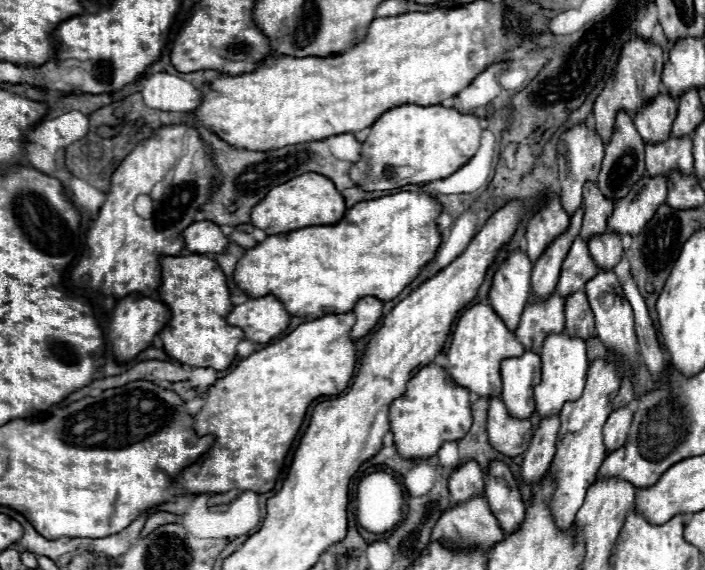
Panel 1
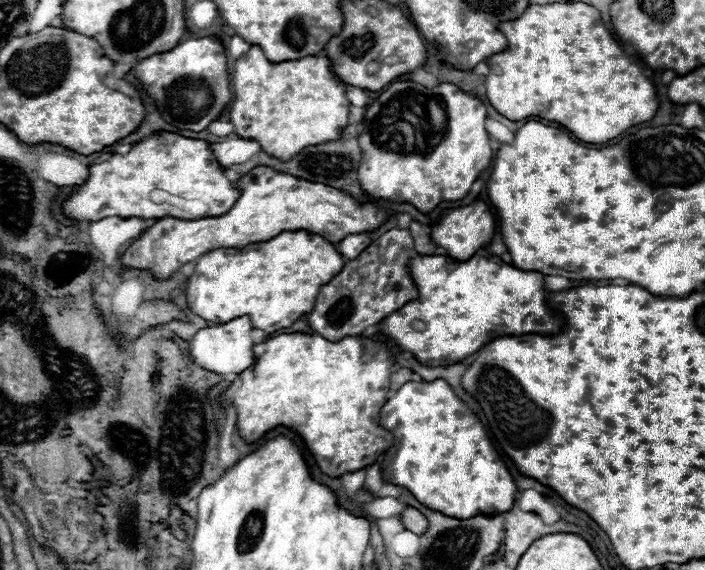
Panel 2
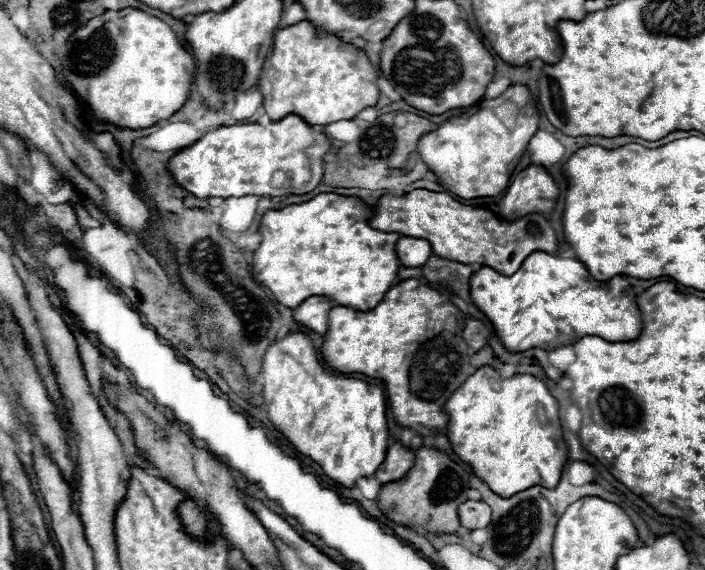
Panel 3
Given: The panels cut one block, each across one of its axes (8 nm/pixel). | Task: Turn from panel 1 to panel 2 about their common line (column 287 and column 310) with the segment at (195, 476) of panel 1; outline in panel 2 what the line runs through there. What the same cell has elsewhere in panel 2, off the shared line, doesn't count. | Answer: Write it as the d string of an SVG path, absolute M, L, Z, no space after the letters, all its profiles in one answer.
M280 334L266 342L254 344L254 364L238 374L238 378L216 398L220 406L232 406L236 410L238 434L248 442L258 442L276 426L284 426L296 432L306 450L312 454L316 466L322 474L338 478L346 472L362 470L392 444L392 434L384 432L376 424L380 408L388 400L390 386L390 354L384 342L372 342L364 338L342 338L338 342L328 342L326 338L314 334Z

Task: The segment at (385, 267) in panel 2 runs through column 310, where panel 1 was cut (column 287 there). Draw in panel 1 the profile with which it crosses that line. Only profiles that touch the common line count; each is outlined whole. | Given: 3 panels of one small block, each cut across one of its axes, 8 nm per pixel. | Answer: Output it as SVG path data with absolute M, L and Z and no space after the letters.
M272 294L248 298L244 304L234 306L234 310L228 314L228 324L242 328L248 340L260 344L280 336L288 328L290 320L292 314L286 312L284 304Z

